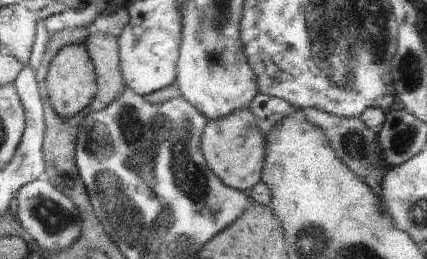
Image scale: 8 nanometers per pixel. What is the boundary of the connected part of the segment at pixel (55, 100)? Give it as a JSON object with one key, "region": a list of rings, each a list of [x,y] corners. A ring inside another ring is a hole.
{"region":[[[86,44],[65,45],[50,62],[45,75],[47,94],[53,110],[62,117],[73,116],[90,105],[98,86],[95,67],[90,59]]]}

